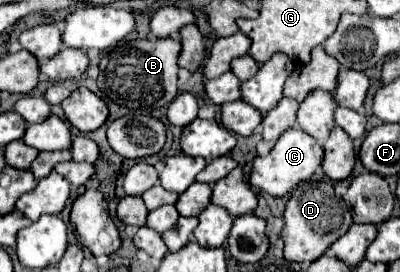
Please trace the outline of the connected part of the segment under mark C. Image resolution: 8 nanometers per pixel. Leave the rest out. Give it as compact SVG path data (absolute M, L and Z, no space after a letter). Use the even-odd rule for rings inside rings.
M293 126L279 136L277 144L273 146L273 150L267 156L255 156L253 158L249 184L257 190L263 190L263 192L275 196L275 198L287 196L297 188L299 182L309 180L313 176L313 172L321 164L321 160L323 160L321 144L317 144L317 140L313 140L307 132L301 132L301 128Z

